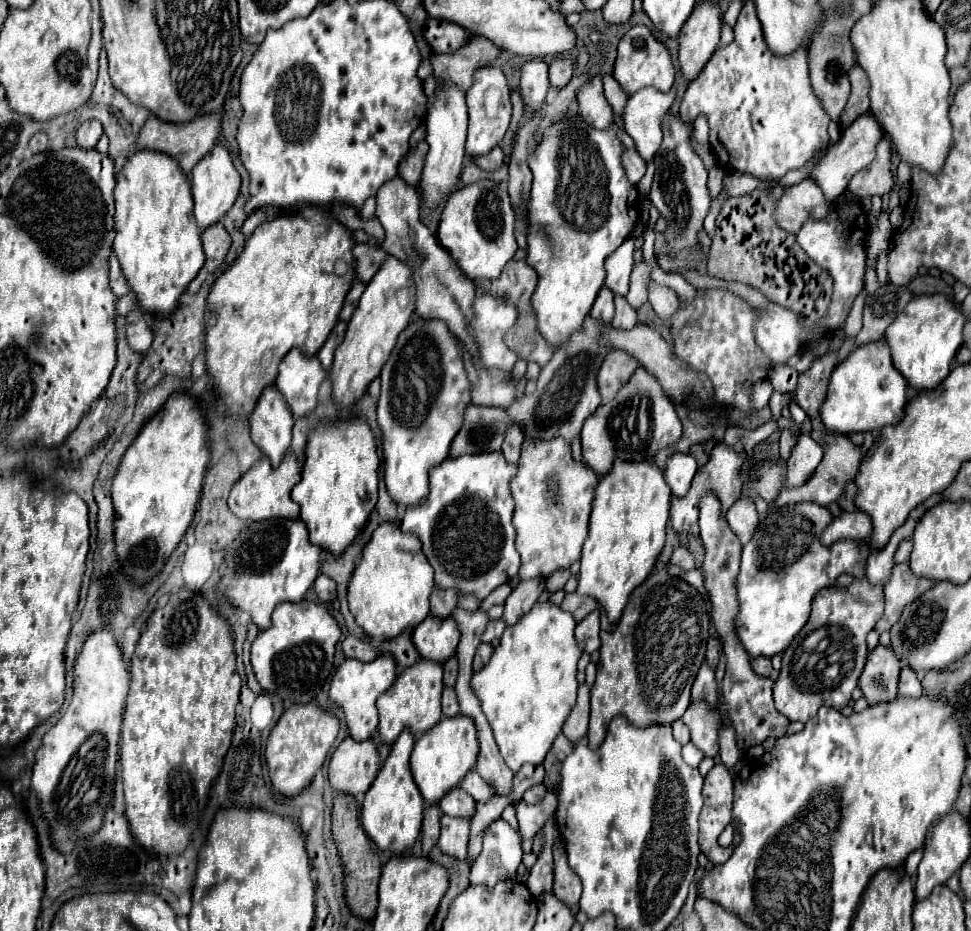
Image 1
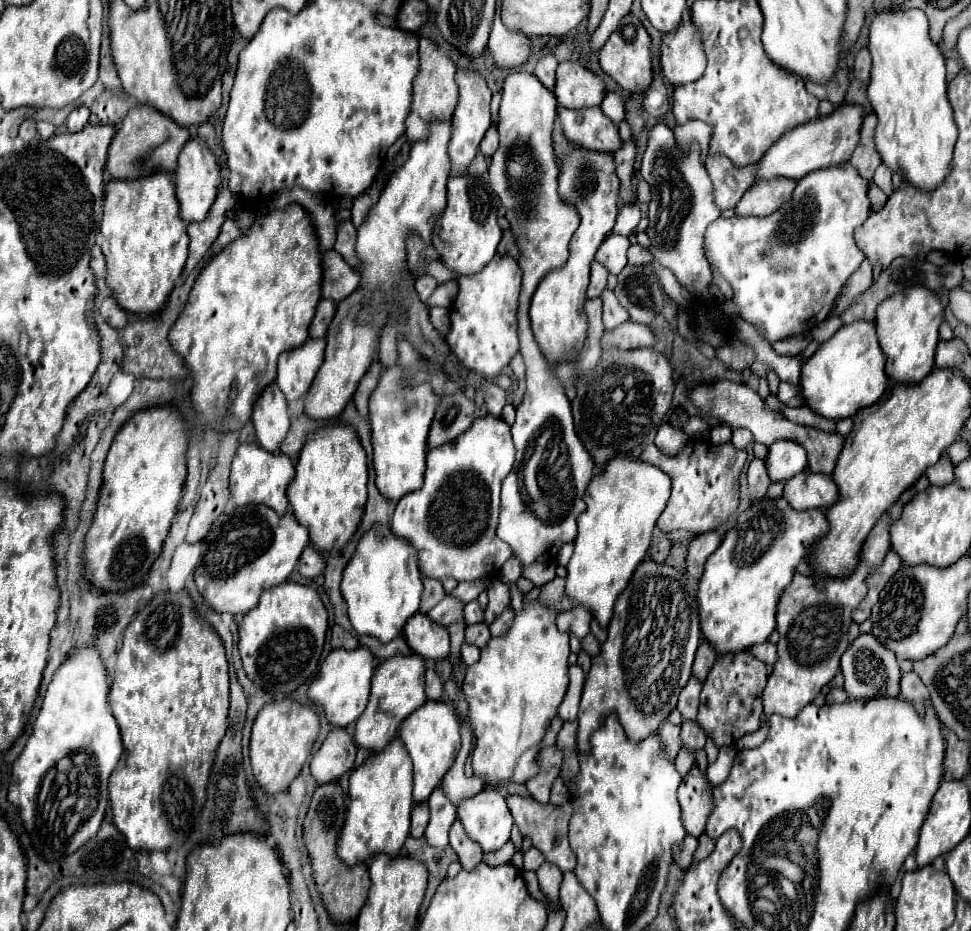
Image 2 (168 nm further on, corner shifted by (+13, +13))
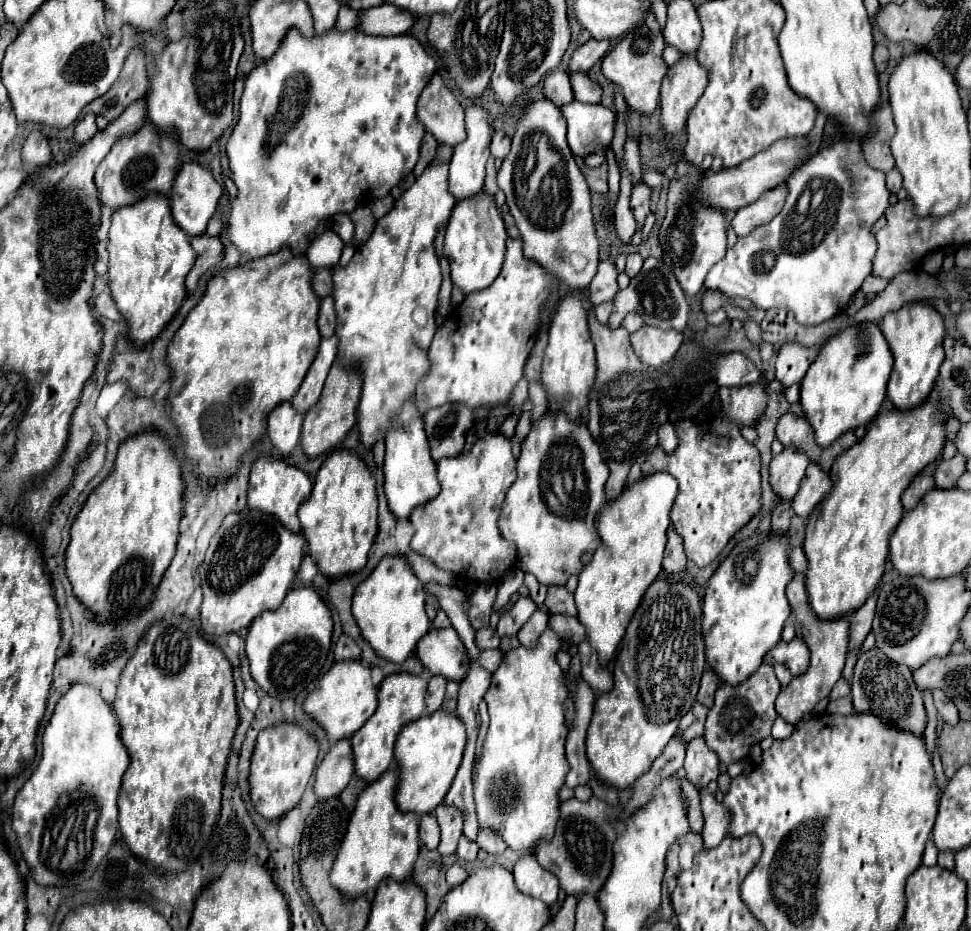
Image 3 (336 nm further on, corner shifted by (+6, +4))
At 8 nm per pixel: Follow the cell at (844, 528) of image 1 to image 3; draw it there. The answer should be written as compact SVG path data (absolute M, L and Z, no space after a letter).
M812 464L806 468L806 476L800 484L798 494L794 496L792 508L798 516L808 516L812 512L812 508L830 492L832 488L832 480L826 472L822 472L822 468L818 468L818 464Z

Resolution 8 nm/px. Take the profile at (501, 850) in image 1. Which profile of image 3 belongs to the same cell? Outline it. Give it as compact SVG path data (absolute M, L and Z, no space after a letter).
M480 830L480 836L478 836L478 846L482 850L486 850L488 854L502 854L508 846L506 842L502 840L500 834L492 832L492 830Z

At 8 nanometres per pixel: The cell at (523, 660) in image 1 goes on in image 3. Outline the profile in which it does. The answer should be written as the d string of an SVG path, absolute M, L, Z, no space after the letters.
M546 628L538 640L536 648L514 648L504 654L502 664L492 674L490 688L484 694L490 712L490 726L486 740L476 760L474 776L474 804L478 812L480 828L490 828L498 832L512 850L532 850L540 840L552 840L556 822L560 818L560 788L570 770L564 756L564 740L568 728L564 724L562 702L568 690L562 680L562 668L556 662L556 652L560 648L560 638Z

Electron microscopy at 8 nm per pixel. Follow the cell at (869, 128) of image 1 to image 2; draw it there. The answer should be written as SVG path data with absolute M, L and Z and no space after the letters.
M845 103L845 105L837 107L831 115L817 117L813 123L805 123L805 125L789 131L789 135L785 135L785 139L779 139L769 149L769 155L765 155L765 159L761 159L757 179L789 177L789 179L797 181L813 171L847 163L859 143L859 131L861 131L863 117L865 117L863 107Z

